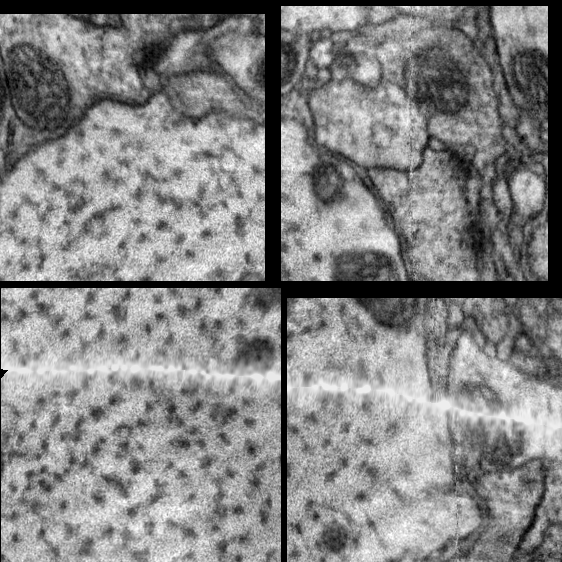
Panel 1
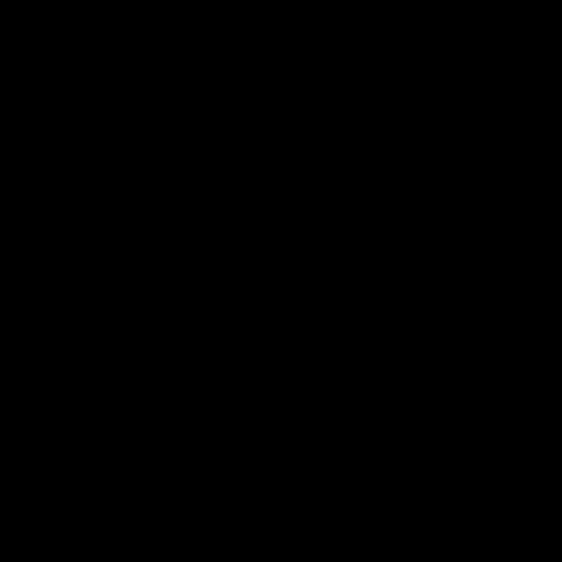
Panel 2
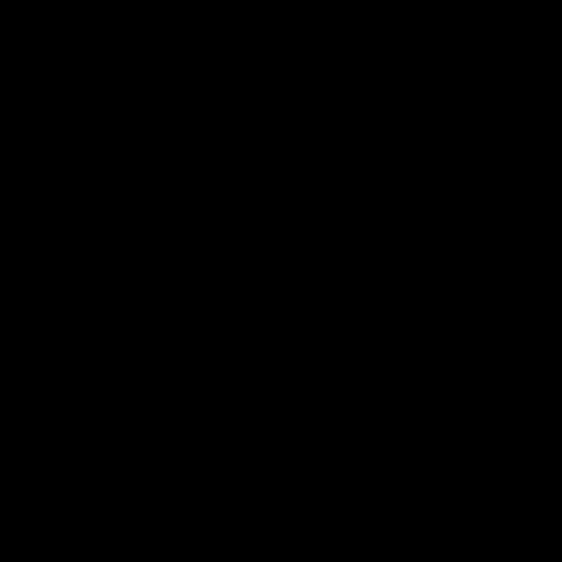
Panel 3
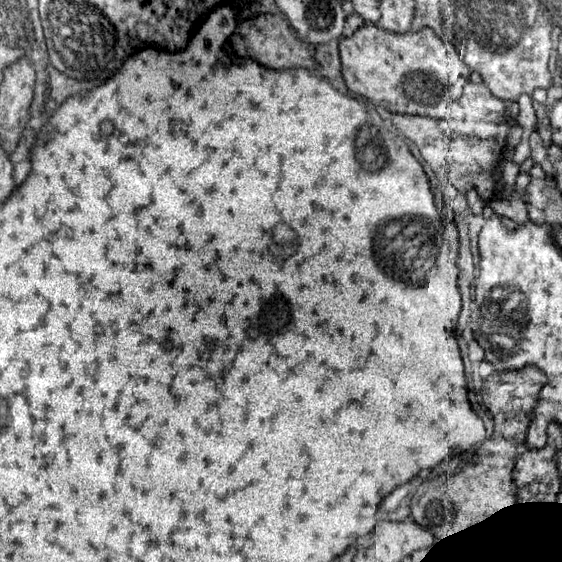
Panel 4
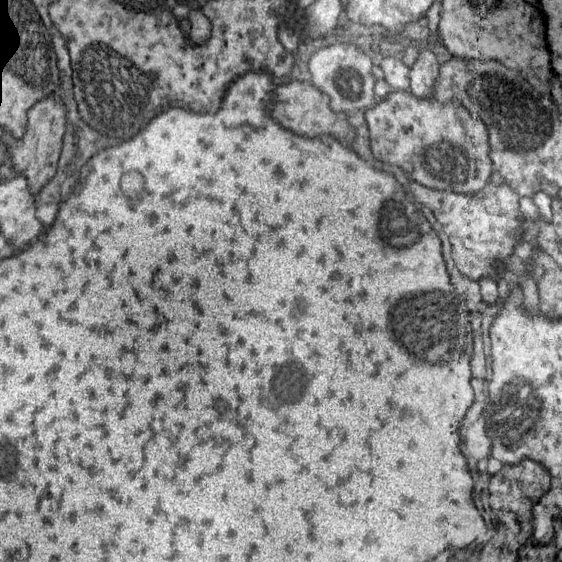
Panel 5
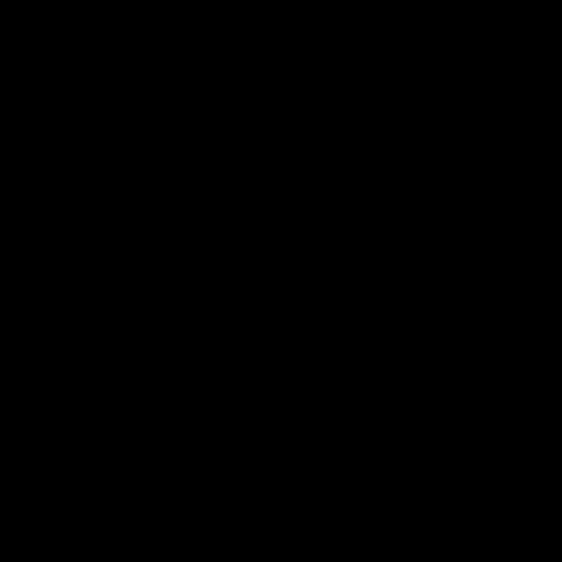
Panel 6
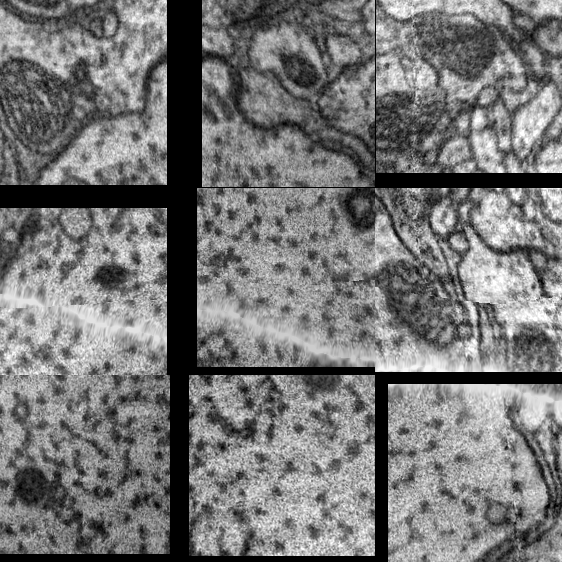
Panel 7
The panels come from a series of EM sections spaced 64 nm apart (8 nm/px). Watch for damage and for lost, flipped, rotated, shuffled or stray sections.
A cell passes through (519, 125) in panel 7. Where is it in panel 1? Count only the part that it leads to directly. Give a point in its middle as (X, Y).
(527, 189)

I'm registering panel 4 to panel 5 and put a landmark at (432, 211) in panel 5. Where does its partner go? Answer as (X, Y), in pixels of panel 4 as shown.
(411, 138)

